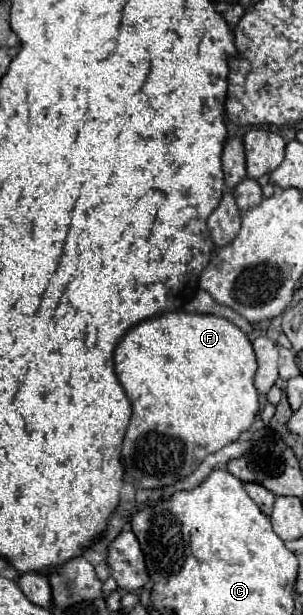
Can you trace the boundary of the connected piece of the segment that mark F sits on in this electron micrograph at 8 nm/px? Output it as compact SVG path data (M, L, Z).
M183 310L177 312L169 312L163 314L159 318L149 318L137 326L133 326L119 342L119 346L115 348L115 372L117 378L127 394L127 398L131 400L133 406L133 416L131 416L131 424L127 428L125 440L123 440L123 450L121 450L121 460L125 466L125 482L131 482L135 488L165 488L169 484L175 484L177 480L189 476L209 454L221 450L223 446L227 446L229 442L239 440L239 436L243 432L247 432L255 420L255 414L259 412L259 394L257 388L253 386L253 376L257 370L257 360L255 360L255 352L253 346L249 342L249 338L229 320L221 318L221 316L211 316L211 314L187 314Z

